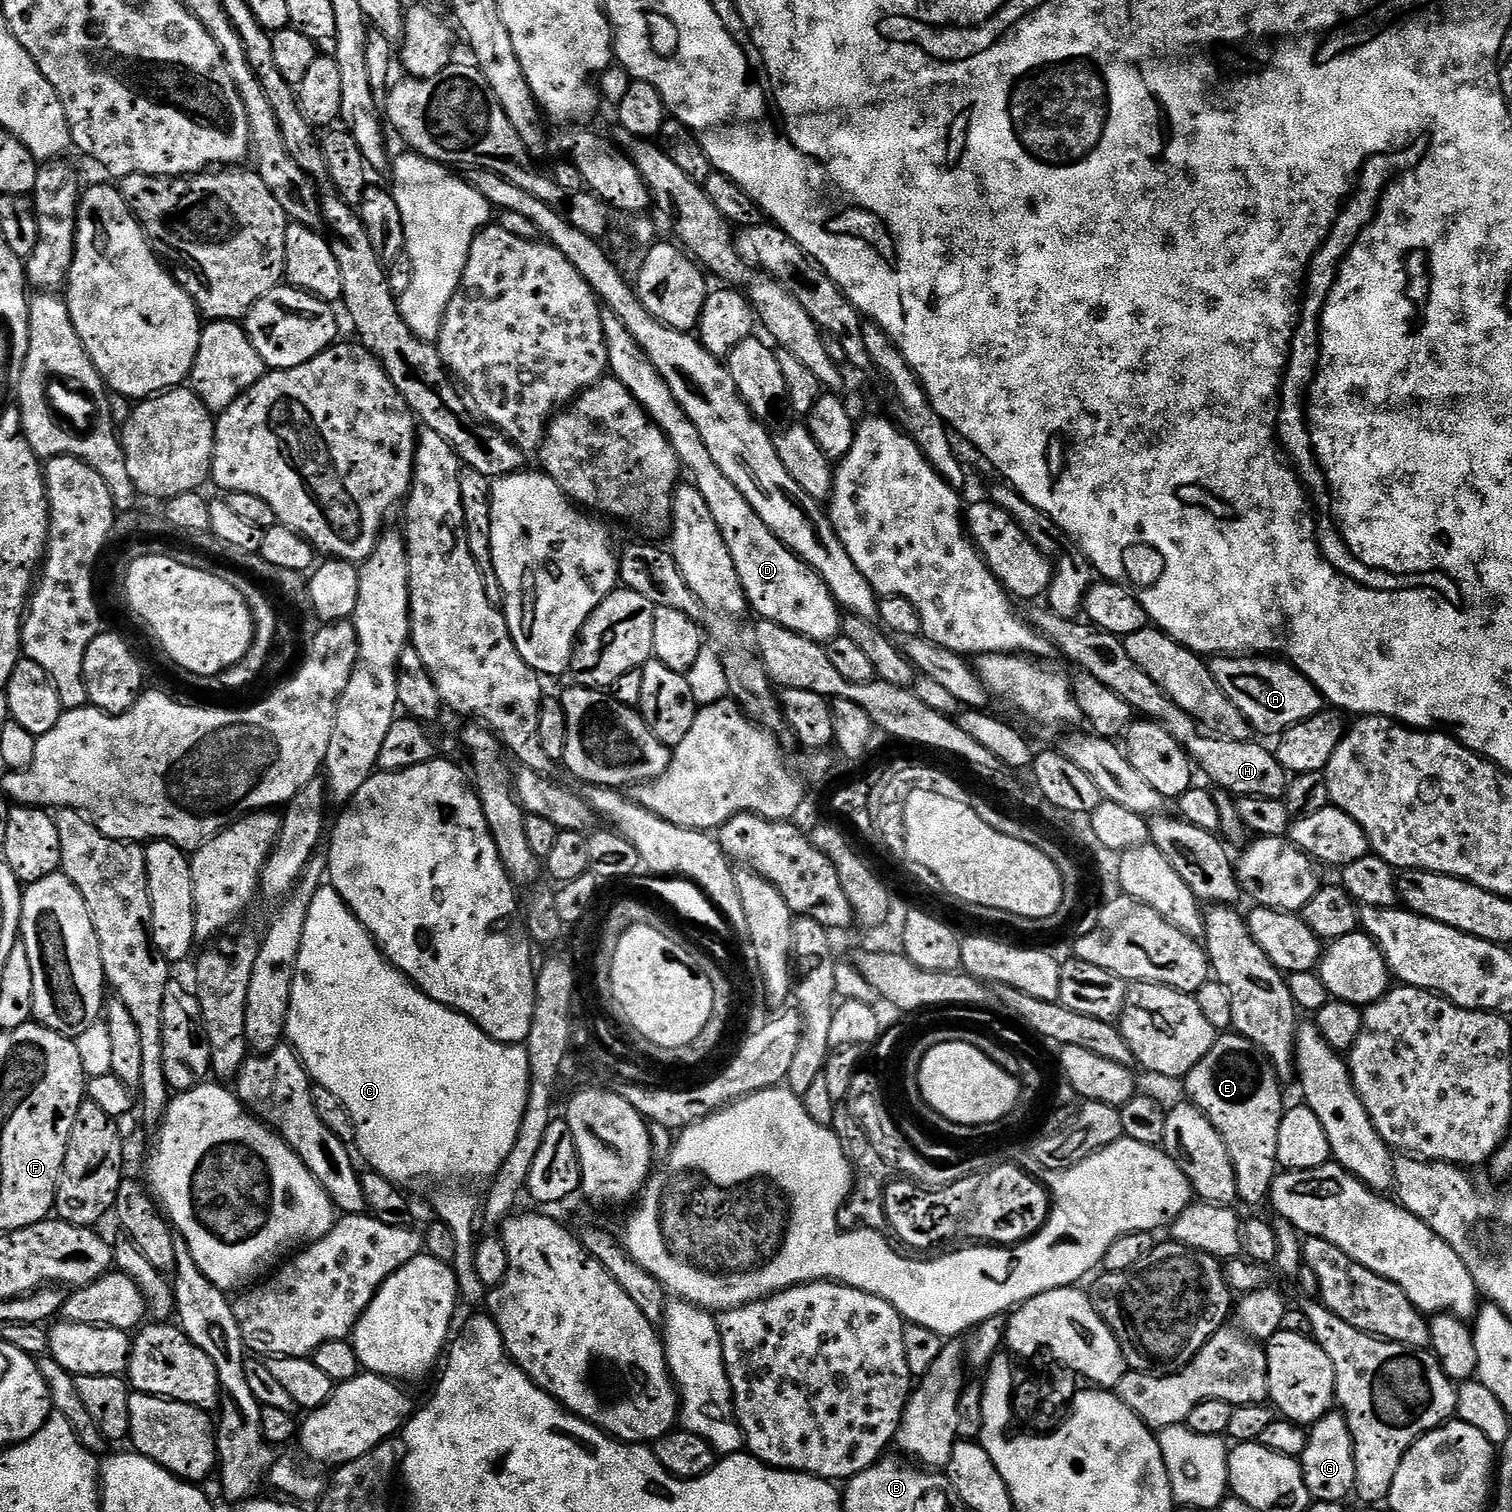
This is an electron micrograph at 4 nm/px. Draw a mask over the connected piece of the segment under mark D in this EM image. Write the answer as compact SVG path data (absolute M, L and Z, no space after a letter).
M604 310L600 313L602 334L606 342L608 355L608 372L624 386L645 410L652 420L664 431L664 437L676 451L683 471L690 475L698 494L706 498L706 506L710 506L710 515L718 530L722 530L722 538L726 538L726 547L730 550L730 558L734 558L734 566L738 570L738 578L742 582L742 590L748 599L749 609L761 620L769 620L783 628L794 630L812 640L827 642L842 632L842 612L832 597L832 591L825 586L822 578L813 568L809 568L799 556L794 555L778 537L758 518L756 511L742 498L742 490L718 470L714 458L710 458L710 450L702 442L702 434L698 434L698 426L686 418L678 398L666 386L666 378L658 374L654 362L634 342L634 334L626 330L626 325L618 318L618 314Z

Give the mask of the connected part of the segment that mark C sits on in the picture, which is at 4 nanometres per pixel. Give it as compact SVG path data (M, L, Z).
M331 883L321 884L314 894L314 902L310 902L310 910L306 914L306 930L302 930L302 946L298 950L298 962L294 974L294 986L290 994L288 1007L288 1027L286 1040L293 1052L299 1056L312 1078L313 1085L330 1090L338 1102L346 1106L356 1131L355 1147L360 1148L369 1169L382 1174L397 1186L405 1186L411 1180L484 1180L495 1176L496 1171L506 1162L510 1150L514 1150L514 1142L518 1138L518 1130L522 1126L522 1118L528 1101L528 1049L516 1042L505 1042L490 1038L472 1020L468 1020L460 1012L447 1008L444 1004L434 1002L428 995L420 991L407 976L400 973L376 944L376 939L358 922L358 918L348 909L348 904L333 888Z

